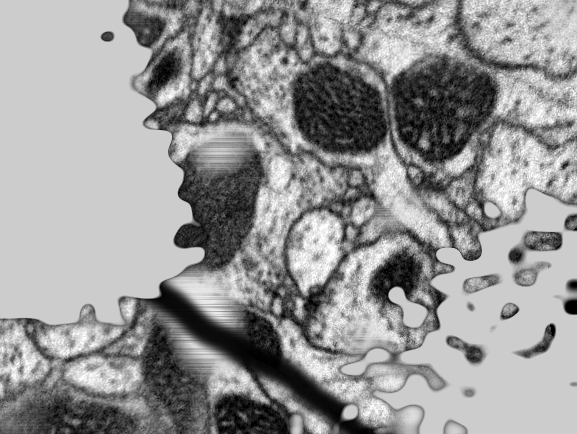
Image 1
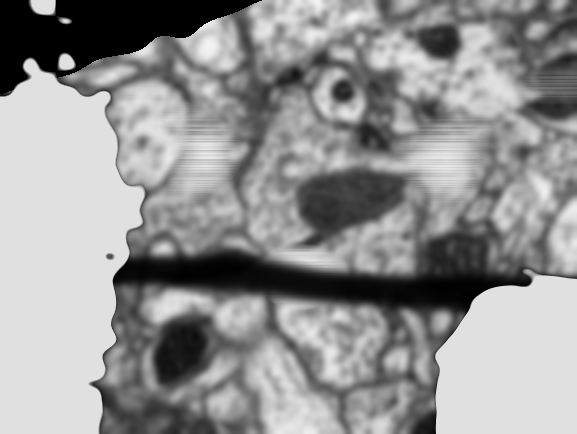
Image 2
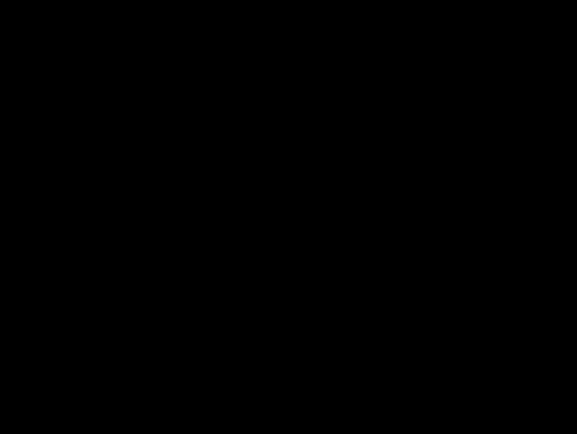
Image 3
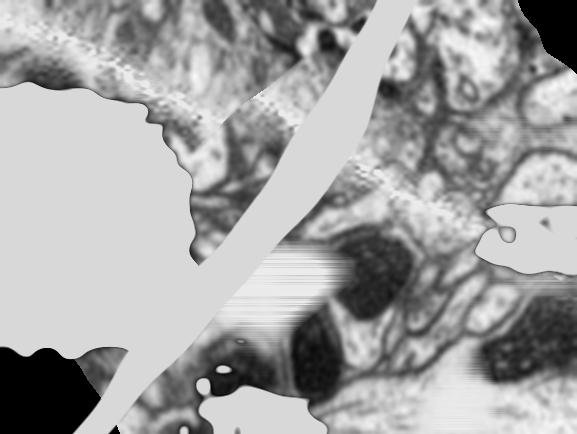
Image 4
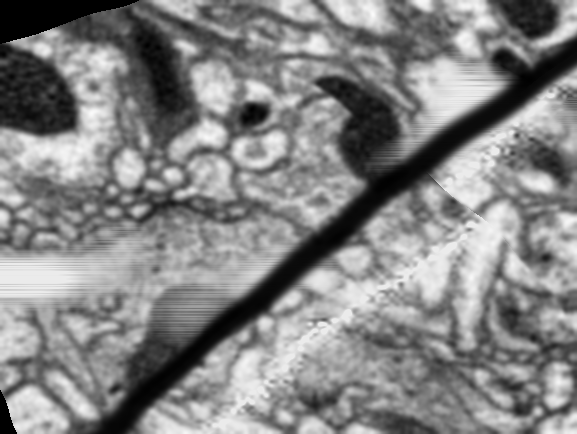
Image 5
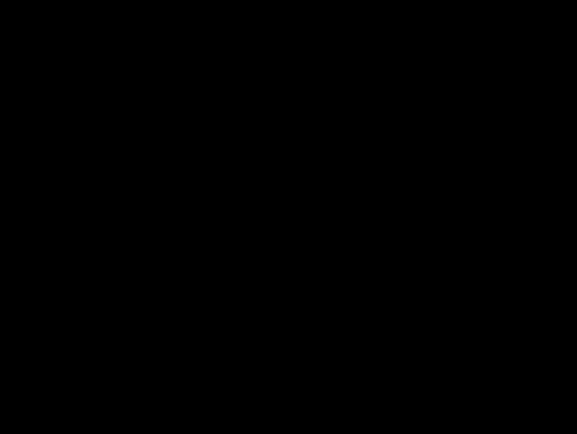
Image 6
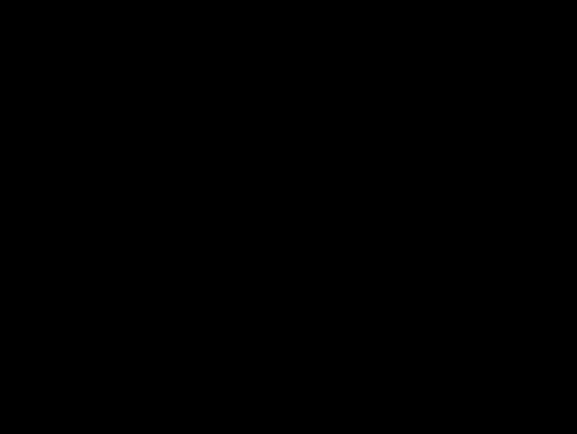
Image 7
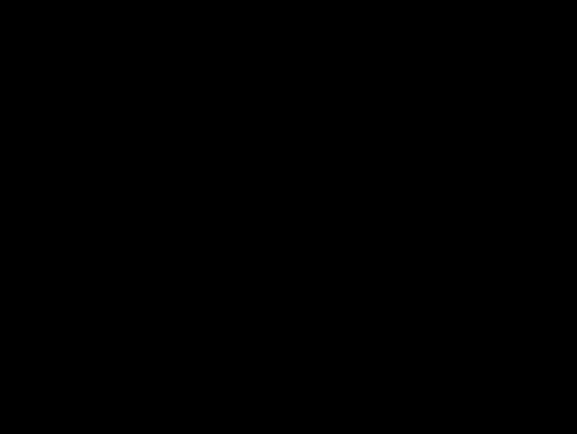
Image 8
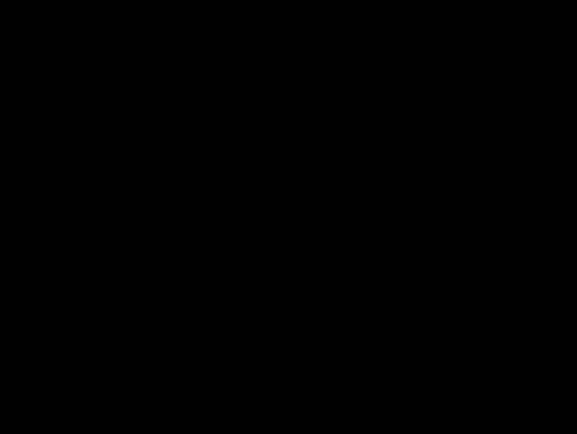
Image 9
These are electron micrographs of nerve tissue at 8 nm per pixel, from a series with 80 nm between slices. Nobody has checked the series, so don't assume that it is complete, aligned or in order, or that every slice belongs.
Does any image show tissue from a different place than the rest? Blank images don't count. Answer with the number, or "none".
5

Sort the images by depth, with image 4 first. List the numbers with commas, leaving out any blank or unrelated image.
4, 2, 1

